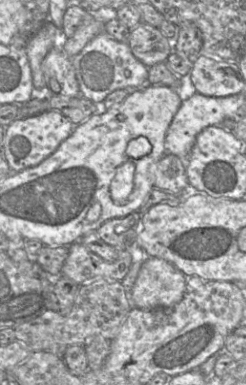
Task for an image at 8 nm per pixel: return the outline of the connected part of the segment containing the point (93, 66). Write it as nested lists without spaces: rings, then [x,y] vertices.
[[[106,32],[95,36],[77,55],[72,58],[80,95],[93,103],[103,103],[105,98],[118,89],[136,90],[146,87],[149,68],[138,60],[129,44],[115,40]]]

